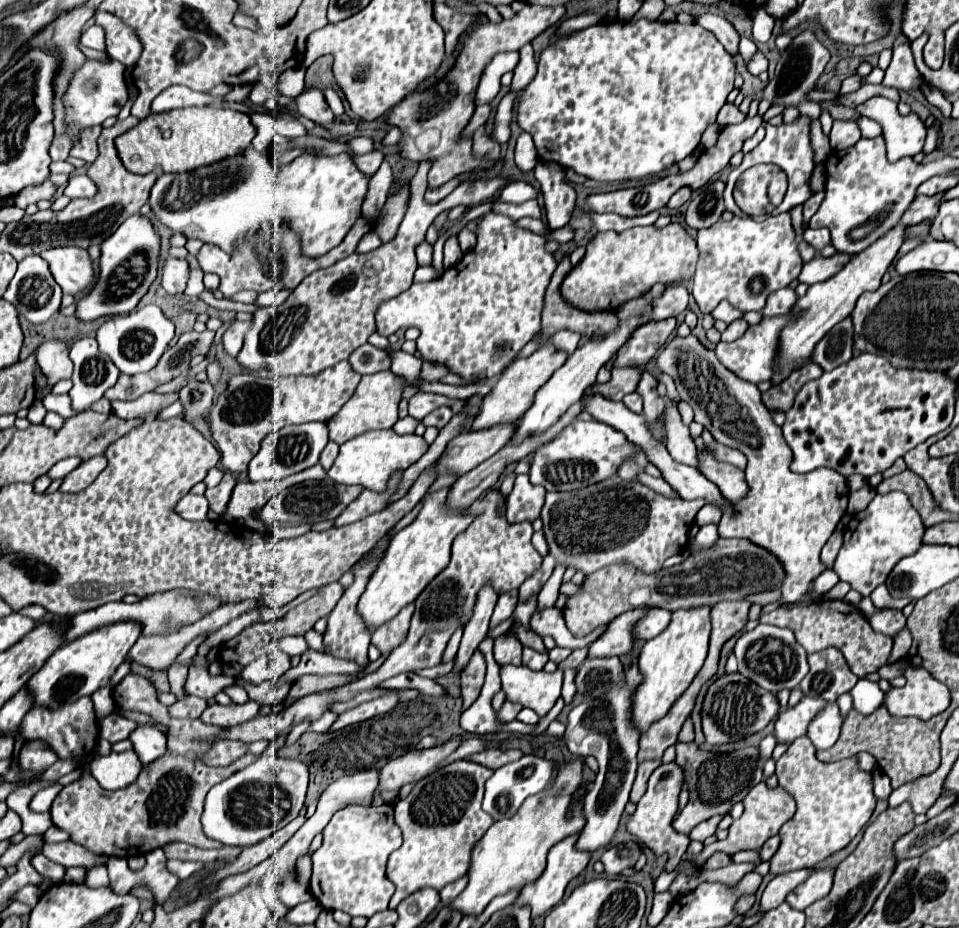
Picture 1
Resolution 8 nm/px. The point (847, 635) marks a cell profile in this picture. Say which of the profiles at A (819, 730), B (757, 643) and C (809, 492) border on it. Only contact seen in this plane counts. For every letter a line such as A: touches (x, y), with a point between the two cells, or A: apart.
A: apart
B: touches (791, 630)
C: touches (771, 610)

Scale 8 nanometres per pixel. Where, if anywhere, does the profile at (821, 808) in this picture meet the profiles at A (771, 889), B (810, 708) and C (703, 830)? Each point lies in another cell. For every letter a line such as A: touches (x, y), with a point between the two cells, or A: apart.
A: touches (794, 870)
B: touches (797, 738)
C: apart

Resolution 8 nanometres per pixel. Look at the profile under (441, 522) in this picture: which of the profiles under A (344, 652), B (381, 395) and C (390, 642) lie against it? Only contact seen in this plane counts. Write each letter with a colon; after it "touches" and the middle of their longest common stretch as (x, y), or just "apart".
A: touches (366, 586)
B: apart
C: touches (392, 618)

